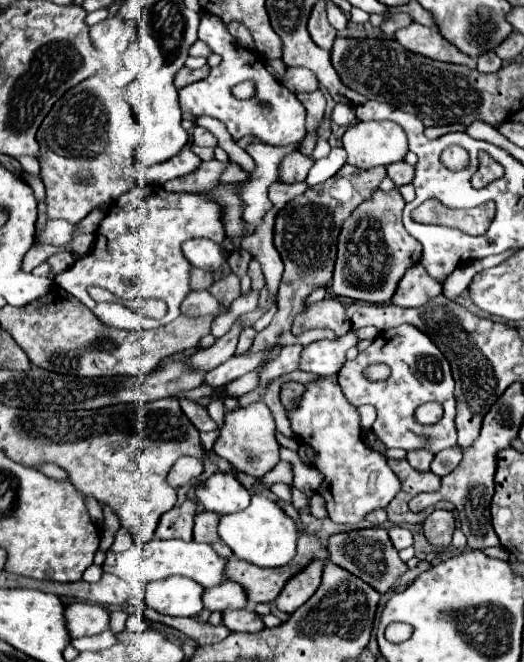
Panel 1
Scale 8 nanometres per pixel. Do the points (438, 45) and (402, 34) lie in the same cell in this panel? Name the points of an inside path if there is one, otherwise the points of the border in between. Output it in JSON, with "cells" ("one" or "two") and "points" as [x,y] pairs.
{"cells":"one","points":[[421,40]]}

